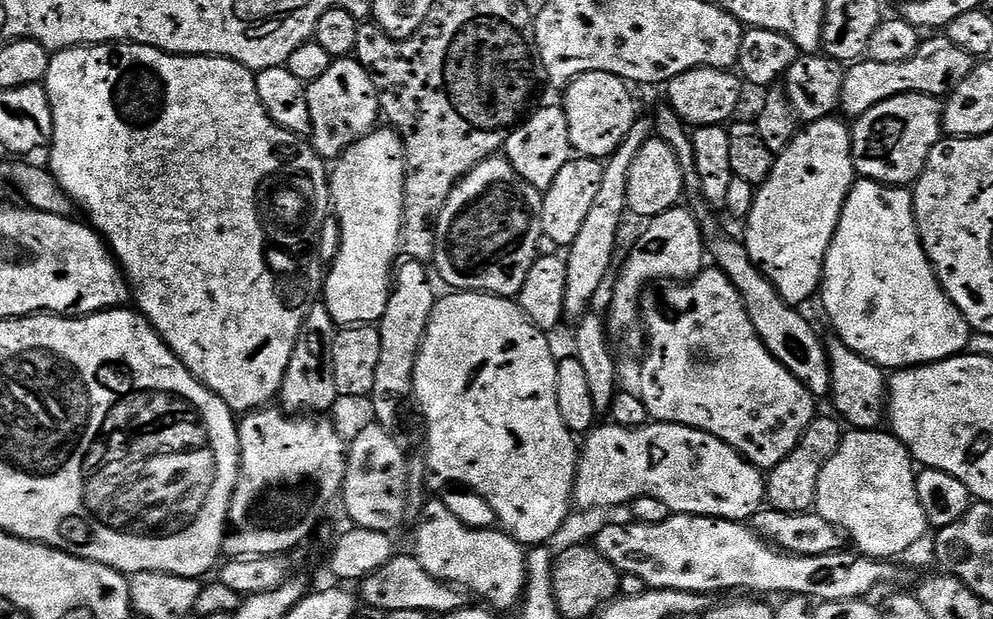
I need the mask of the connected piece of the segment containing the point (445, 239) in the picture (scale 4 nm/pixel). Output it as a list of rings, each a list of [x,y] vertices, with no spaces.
[[[506,158],[484,160],[477,168],[470,169],[462,176],[444,204],[444,209],[434,220],[436,230],[434,268],[436,264],[441,278],[449,284],[447,287],[462,292],[488,292],[492,296],[505,298],[519,297],[522,282],[526,282],[526,274],[530,274],[530,266],[534,266],[541,251],[540,215],[543,201],[541,189],[530,186],[530,182],[523,180]]]

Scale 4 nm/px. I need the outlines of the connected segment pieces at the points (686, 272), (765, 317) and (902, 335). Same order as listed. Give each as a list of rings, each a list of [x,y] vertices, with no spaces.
[[[677,206],[661,216],[654,216],[649,219],[646,234],[638,238],[638,242],[627,253],[624,265],[620,268],[620,277],[616,280],[616,289],[612,292],[612,301],[608,304],[606,311],[606,323],[609,333],[613,337],[624,336],[624,340],[630,347],[643,349],[646,344],[646,333],[642,327],[640,314],[640,298],[645,288],[653,282],[687,282],[699,276],[706,267],[706,244],[704,248],[704,236],[700,233],[700,224],[692,212],[687,212],[684,206]]]
[[[739,239],[720,240],[716,245],[711,245],[710,256],[714,259],[715,267],[730,278],[730,282],[738,290],[742,302],[746,306],[746,314],[758,334],[758,338],[802,382],[808,391],[817,398],[827,397],[832,387],[832,367],[828,361],[828,350],[825,341],[820,341],[820,336],[808,325],[808,320],[803,316],[803,311],[797,310],[793,305],[787,304],[778,294],[778,290],[764,276],[758,264],[750,258],[748,248]]]
[[[857,179],[853,184],[850,194],[844,203],[844,209],[840,215],[840,221],[836,227],[834,238],[830,242],[830,250],[824,259],[824,279],[820,282],[819,299],[824,299],[824,312],[832,323],[835,335],[850,350],[854,350],[862,358],[874,362],[879,368],[885,370],[899,370],[902,368],[915,368],[921,364],[936,364],[940,360],[948,360],[952,356],[959,356],[968,347],[970,329],[968,320],[958,310],[958,306],[944,292],[932,263],[928,261],[926,250],[920,241],[920,235],[916,229],[916,215],[912,209],[912,192],[904,186],[889,186],[880,184],[877,180]]]

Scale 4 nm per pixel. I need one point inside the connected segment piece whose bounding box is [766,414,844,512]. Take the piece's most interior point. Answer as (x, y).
(792, 486)

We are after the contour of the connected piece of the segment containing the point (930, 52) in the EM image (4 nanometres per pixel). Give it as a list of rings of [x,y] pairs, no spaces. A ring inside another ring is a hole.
[[[936,34],[933,40],[925,39],[920,48],[906,62],[874,62],[867,58],[853,63],[845,71],[840,95],[839,111],[845,117],[855,118],[866,114],[878,102],[902,94],[926,94],[946,98],[969,74],[974,67],[974,58],[962,46],[954,46],[946,34]],[[848,115],[848,116],[847,116]]]

